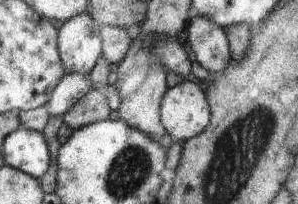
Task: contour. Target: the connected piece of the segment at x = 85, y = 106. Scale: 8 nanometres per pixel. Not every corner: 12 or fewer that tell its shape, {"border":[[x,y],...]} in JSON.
{"border":[[90,89],[63,122],[75,131],[106,120],[110,108],[104,94]]}

